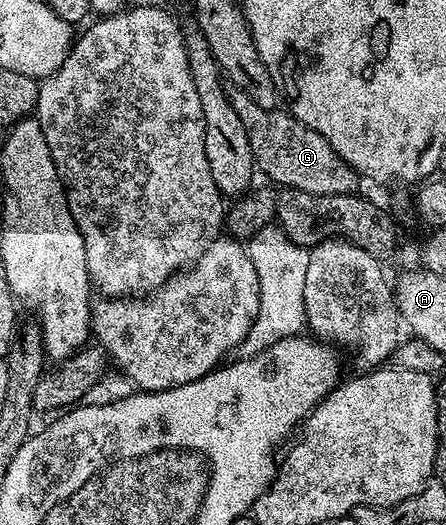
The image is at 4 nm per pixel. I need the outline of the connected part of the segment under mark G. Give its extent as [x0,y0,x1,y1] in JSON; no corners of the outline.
[230,89,388,206]

